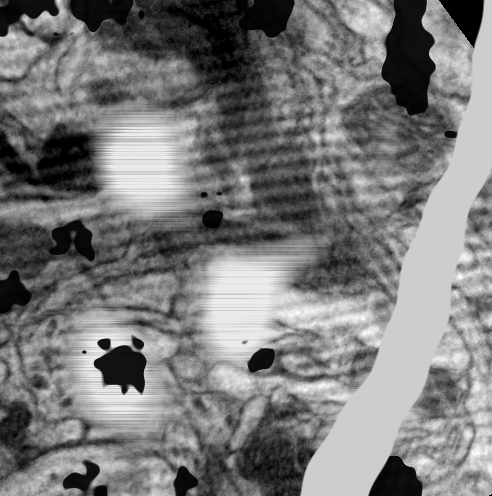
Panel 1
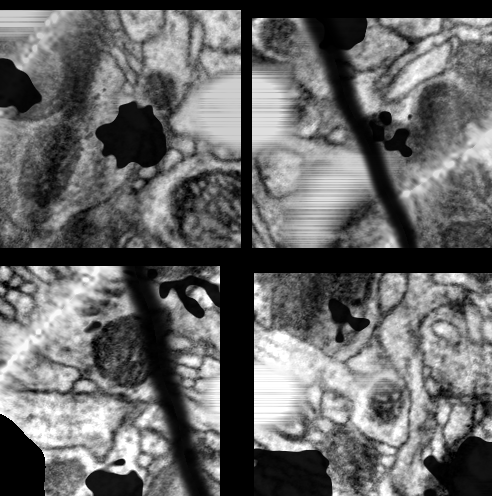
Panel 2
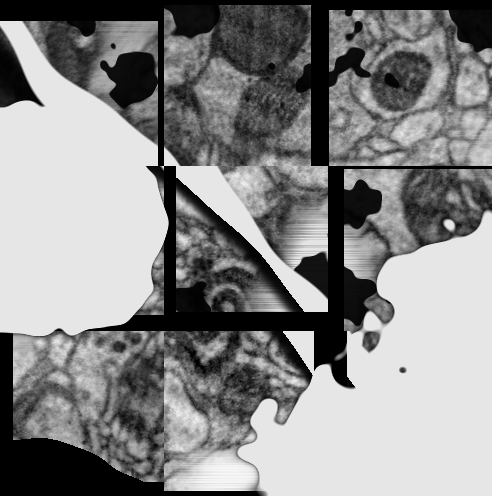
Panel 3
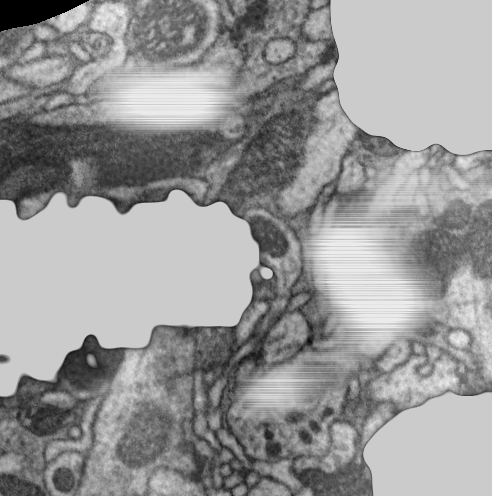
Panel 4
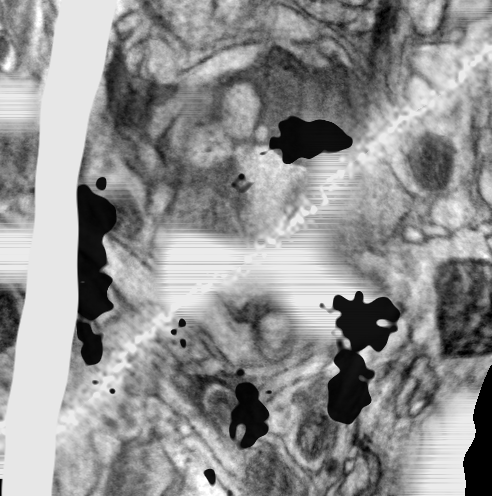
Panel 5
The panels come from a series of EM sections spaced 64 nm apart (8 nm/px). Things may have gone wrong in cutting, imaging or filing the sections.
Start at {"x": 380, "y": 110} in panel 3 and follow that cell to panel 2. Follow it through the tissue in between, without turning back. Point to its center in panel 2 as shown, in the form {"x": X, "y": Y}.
{"x": 168, "y": 74}

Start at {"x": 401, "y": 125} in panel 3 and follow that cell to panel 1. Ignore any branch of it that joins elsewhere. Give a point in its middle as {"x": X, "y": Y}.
{"x": 319, "y": 38}

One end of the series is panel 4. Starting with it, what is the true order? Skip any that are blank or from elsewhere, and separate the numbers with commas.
4, 1, 2, 5, 3

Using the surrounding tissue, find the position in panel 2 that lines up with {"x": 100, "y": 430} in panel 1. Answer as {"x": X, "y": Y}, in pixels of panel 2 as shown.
{"x": 92, "y": 384}

